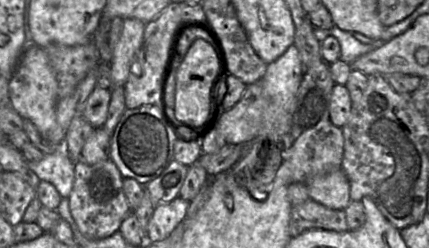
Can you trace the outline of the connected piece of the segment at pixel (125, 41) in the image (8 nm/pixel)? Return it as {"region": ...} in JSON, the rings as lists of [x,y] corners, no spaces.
{"region":[[[136,18],[123,19],[120,39],[110,61],[111,87],[125,86],[129,73],[142,75],[141,66],[136,63],[143,43],[146,23]]]}

